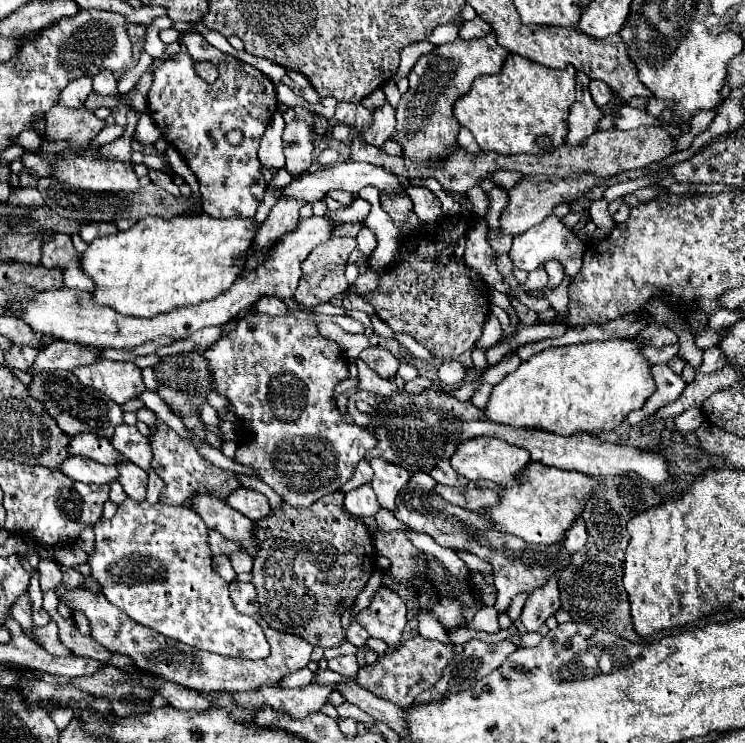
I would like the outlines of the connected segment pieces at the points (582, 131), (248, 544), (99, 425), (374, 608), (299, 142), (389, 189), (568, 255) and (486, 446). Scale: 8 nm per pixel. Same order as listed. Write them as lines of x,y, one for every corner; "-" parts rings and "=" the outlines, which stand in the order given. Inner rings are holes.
577,71
577,101
573,103
569,113
567,143
579,145
585,137
595,133
599,121
601,121
601,111
593,103
593,97
589,95
589,77
=
201,491
201,495
197,495
197,499
189,503
189,507
197,511
201,519
205,519
205,525
209,529
215,529
227,539
239,543
241,549
249,551
255,557
257,541
253,539
253,521
249,517
241,515
239,511
233,511
229,503
221,503
221,499
213,499
213,495
205,495
205,491
=
53,371
53,373
33,373
31,383
27,385
29,395
37,399
45,411
57,421
61,431
67,435
77,433
93,433
111,439
117,425
123,423
123,411
117,403
111,399
105,399
99,391
93,391
93,387
85,387
71,371
=
381,587
367,609
355,615
355,621
367,629
371,637
385,641
389,647
401,645
407,625
405,601
387,587
=
293,121
283,131
283,151
285,151
285,169
299,175
301,171
309,171
313,163
313,139
311,139
311,127
305,121
=
345,161
345,163
337,163
335,167
329,167
329,169
319,169
315,173
305,173
297,179
293,179
287,187
283,187
279,193
279,199
297,199
297,201
319,201
325,197
327,191
331,189
343,189
343,191
349,191
349,193
359,193
363,187
367,185
375,185
379,191
383,193
399,193
399,191
405,191
405,187
391,175
387,173
385,169
381,167
373,167
369,163
355,163
355,161
=
549,215
549,219
545,219
537,227
533,227
533,231
525,231
525,235
517,235
517,239
513,239
513,247
509,251
513,265
523,271
533,271
541,263
545,263
549,259
557,259
563,263
565,275
569,275
569,277
575,277
579,273
583,255
585,255
585,243
557,215
=
467,439
465,443
457,445
457,451
453,453
453,459
451,459
453,469
459,475
467,477
469,481
475,483
479,479
491,479
503,487
515,485
515,475
527,463
529,463
529,451
525,451
517,445
511,445
511,443
505,443
501,439

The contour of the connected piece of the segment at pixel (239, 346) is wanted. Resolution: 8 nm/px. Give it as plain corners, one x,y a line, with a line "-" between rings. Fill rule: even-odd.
247,315
239,321
233,335
219,339
205,357
209,361
217,393
229,399
231,411
241,417
253,433
253,439
237,449
235,459
243,465
255,467
261,481
275,489
285,503
293,507
309,507
323,495
339,491
353,475
357,463
365,457
365,451
375,447
377,439
373,431
347,423
331,401
333,387
349,377
347,359
335,341
325,339
317,331
313,321
297,319
293,315

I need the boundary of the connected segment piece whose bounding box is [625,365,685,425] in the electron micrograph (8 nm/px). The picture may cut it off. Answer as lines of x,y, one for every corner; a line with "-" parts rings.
653,365
651,367
651,375
653,375
653,379
659,379
659,387
647,399
647,403
643,405
643,409
631,411
625,417
625,423
629,423
629,425
637,425
637,423
649,419
657,409
661,409
663,405
675,401
681,395
681,391
685,389
685,381
681,379
681,375
673,373
667,365

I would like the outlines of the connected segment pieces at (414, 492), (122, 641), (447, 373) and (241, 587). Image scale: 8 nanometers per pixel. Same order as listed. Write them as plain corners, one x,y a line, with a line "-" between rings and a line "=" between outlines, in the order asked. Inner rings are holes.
415,471
409,479
409,493
401,493
401,497
397,499
397,511
393,511
393,515
405,525
431,535
443,547
465,549
489,561
495,571
495,589
497,589
495,609
499,613
507,611
511,599
517,593
531,593
533,589
541,587
545,579
553,575
557,569
565,569
569,565
571,557
567,555
563,545
559,543
529,545
513,535
491,531
487,521
479,513
447,503
433,491
433,487
435,487
433,477
429,477
425,471
=
57,585
55,593
63,605
67,605
71,611
83,611
89,619
91,627
91,637
107,647
113,653
129,655
137,667
147,669
163,679
177,681
185,687
197,689
197,691
249,691
249,689
259,689
263,685
273,685
275,681
283,679
285,675
305,667
311,659
311,645
291,633
281,633
269,627
263,619
263,631
267,637
267,643
271,645
271,653
265,659
259,661
247,661
247,659
233,659
233,657
223,657
211,651
201,651
195,647
189,647
181,641
157,635
157,631
149,631
149,627
141,627
139,623
133,623
133,619
125,617
121,609
117,609
113,603
105,599
103,593
93,593
81,587
65,587
=
449,359
449,361
443,361
443,363
441,363
437,375
439,375
439,379
441,379
443,383
447,383
449,387
455,387
457,383
463,381
463,377
465,377
465,367
463,367
459,361
=
233,581
233,583
229,585
229,591
231,591
231,599
234,606
240,613
261,619
261,617
259,617
259,607
257,607
253,583
-
253,599
255,599
255,603
253,603

